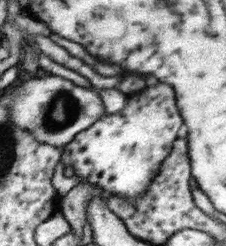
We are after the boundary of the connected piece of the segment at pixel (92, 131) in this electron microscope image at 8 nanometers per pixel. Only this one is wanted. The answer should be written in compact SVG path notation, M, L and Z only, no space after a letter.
M159 83L143 89L141 93L129 97L127 107L117 115L103 115L88 130L76 135L72 143L63 148L62 163L75 167L75 173L81 178L80 183L91 183L95 187L109 191L126 199L139 199L147 193L149 185L159 175L161 165L172 155L174 146L180 138L184 115L178 107L177 93L169 83Z

